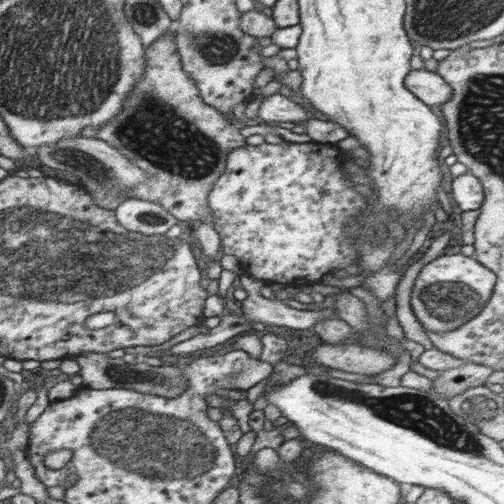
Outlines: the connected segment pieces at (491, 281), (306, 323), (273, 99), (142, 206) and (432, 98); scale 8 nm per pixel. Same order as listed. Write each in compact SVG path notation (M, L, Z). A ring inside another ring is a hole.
M449 252L428 262L414 280L410 295L412 310L426 332L450 332L466 324L492 298L497 275L475 257Z
M242 273L240 275L240 280L241 287L247 292L247 297L243 300L243 305L238 315L223 315L221 317L220 324L216 326L216 328L212 328L208 334L198 333L196 337L184 340L183 342L177 343L170 347L167 350L167 356L170 361L173 361L179 356L189 356L192 352L202 350L202 348L212 348L217 344L222 344L226 342L226 340L230 340L231 338L238 336L238 334L240 335L248 330L252 330L252 328L260 328L265 325L272 325L272 327L286 327L288 329L293 329L294 331L303 330L306 333L307 330L310 331L310 328L314 328L314 325L316 325L317 322L320 322L325 318L339 318L339 314L334 306L322 308L321 310L298 310L289 307L283 301L284 299L289 298L291 287L288 285L283 285L283 289L276 292L277 297L274 299L268 299L260 295L258 288L261 284L260 280L254 278L250 273Z
M272 95L264 98L258 111L259 118L266 124L279 124L280 122L302 123L312 119L312 114L301 104L292 102L281 95Z
M136 198L123 200L114 210L117 222L125 230L141 232L145 235L164 235L178 224L178 216L160 205L160 202L144 201Z
M425 68L411 70L404 79L405 88L428 106L443 105L452 97L452 88L436 73Z

